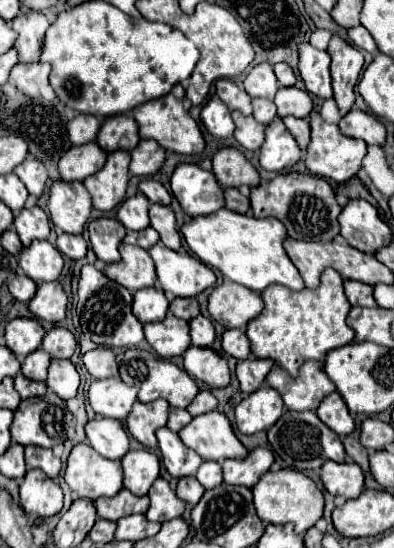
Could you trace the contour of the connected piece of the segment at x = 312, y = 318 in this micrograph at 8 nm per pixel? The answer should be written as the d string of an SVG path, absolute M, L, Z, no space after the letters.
M332 268L322 274L322 284L316 290L304 288L300 292L292 292L290 288L274 284L262 292L262 300L262 314L250 320L246 330L252 354L256 358L272 358L292 376L298 374L302 362L324 360L330 350L346 346L354 340L354 330L346 324L346 316L352 306L344 294L342 276Z

